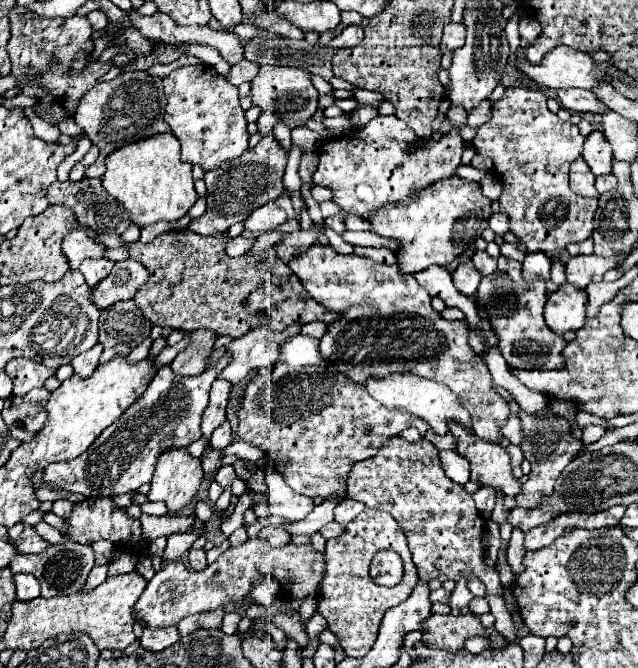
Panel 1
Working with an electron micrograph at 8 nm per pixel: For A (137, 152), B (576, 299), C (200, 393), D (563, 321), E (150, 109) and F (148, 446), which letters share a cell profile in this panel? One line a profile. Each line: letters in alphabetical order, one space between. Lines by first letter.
A
B D
C F
E

